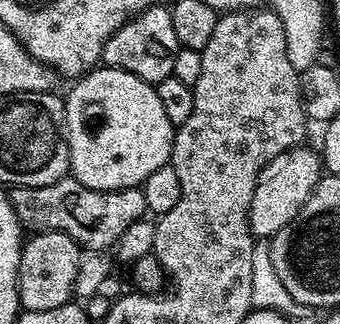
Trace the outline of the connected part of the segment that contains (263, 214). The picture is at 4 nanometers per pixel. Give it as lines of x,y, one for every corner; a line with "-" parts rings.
295,146
284,154
276,154
276,158
272,158
272,162
268,162
260,170
248,210
251,236
255,238
274,236
280,230
284,230
284,226
288,226
288,222
292,222
292,218
300,214
304,202
308,202
314,187
324,175
324,165
321,155
315,149
313,152
306,147

